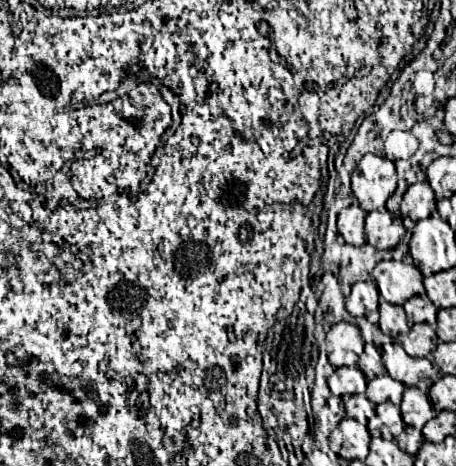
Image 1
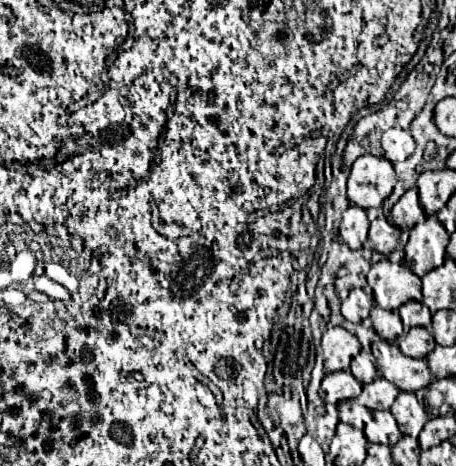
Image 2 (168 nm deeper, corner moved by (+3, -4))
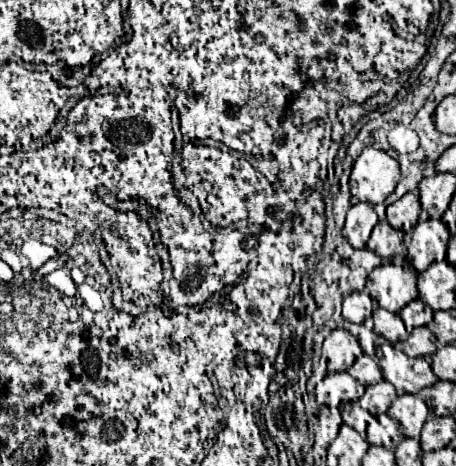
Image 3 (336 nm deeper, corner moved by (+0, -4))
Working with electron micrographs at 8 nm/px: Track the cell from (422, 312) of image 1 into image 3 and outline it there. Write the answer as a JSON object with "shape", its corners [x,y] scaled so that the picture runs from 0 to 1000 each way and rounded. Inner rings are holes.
{"shape":[[[904,644],[904,652],[890,652],[882,665],[877,665],[877,682],[886,687],[890,695],[890,708],[904,712],[908,704],[917,700],[934,700],[947,691],[947,661],[939,661],[925,644]]]}

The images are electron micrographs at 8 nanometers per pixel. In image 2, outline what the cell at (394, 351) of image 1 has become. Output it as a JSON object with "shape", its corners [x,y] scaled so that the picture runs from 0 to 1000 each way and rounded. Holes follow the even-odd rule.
{"shape":[[[871,738],[822,742],[822,768],[831,803],[884,841],[914,841],[945,824],[936,773],[910,773],[879,760]]]}

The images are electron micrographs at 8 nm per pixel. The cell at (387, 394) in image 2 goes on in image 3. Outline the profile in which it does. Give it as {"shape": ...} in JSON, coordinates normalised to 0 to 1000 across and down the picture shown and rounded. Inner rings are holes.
{"shape":[[[833,815],[816,828],[803,828],[803,841],[798,850],[785,858],[785,865],[798,880],[807,880],[811,888],[838,888],[838,884],[851,884],[855,867],[864,863],[868,854],[868,837],[860,824],[851,824],[846,815]]]}

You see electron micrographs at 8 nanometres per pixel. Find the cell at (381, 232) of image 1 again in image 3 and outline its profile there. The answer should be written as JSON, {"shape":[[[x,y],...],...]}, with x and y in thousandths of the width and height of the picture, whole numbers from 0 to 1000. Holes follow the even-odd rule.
{"shape":[[[833,472],[825,481],[825,489],[816,494],[816,506],[811,506],[803,528],[838,554],[860,554],[860,549],[877,545],[882,511],[886,511],[886,498],[860,489],[851,481],[851,472]]]}

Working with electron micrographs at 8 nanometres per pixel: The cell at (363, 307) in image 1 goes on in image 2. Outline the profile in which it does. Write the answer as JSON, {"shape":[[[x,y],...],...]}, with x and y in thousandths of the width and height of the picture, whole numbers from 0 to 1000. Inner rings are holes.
{"shape":[[[796,618],[770,622],[761,644],[748,648],[748,674],[765,691],[792,691],[800,687],[800,682],[809,680],[814,661],[818,661],[818,639]]]}

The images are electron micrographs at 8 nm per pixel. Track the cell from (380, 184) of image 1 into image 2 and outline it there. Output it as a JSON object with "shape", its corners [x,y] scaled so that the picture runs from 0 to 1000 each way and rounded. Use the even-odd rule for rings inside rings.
{"shape":[[[818,330],[787,335],[761,382],[761,421],[792,446],[831,446],[840,429],[862,412],[871,391],[866,365],[853,343]]]}

